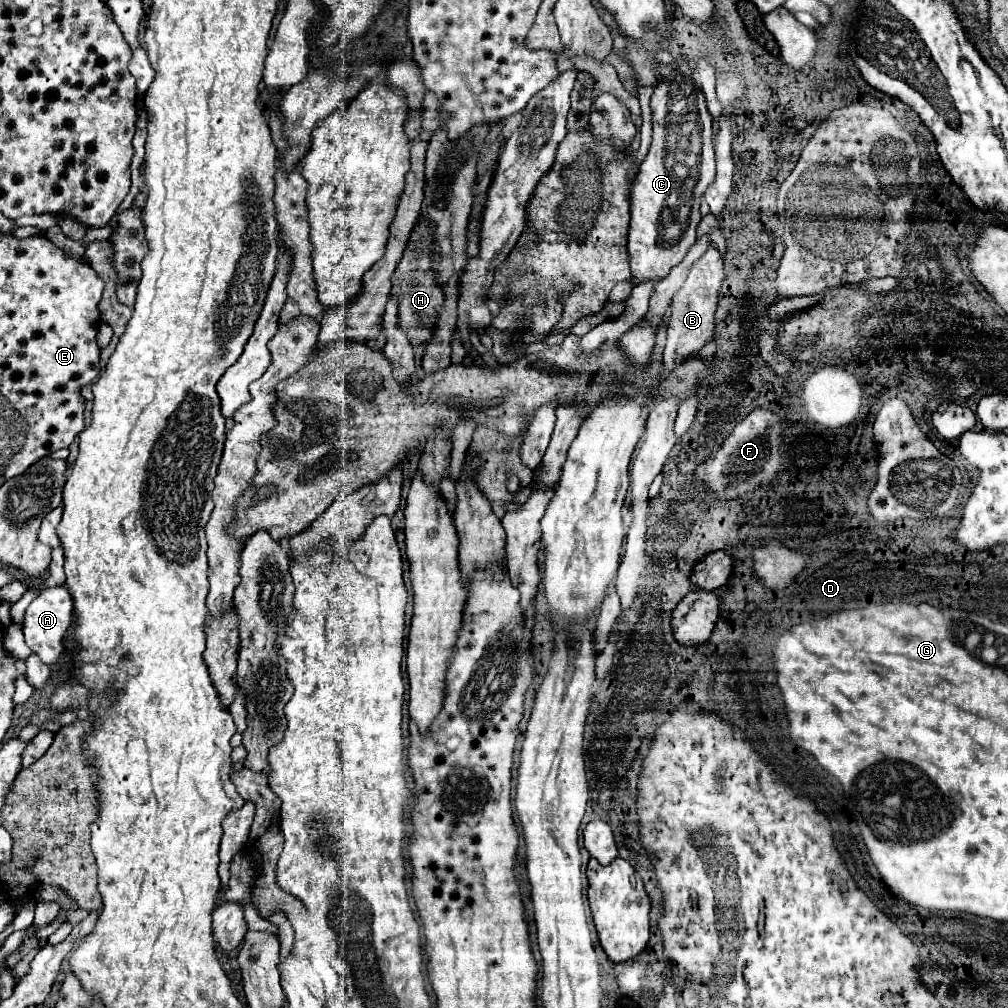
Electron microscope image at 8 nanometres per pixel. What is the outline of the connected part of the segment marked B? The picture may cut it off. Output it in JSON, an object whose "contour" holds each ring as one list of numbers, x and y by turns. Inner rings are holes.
{"contour":[[710,243,706,253,692,263,690,267,690,273,684,281,684,285,678,289,678,293,672,297,672,315,670,315,670,321,668,321,668,337,666,337,666,347,664,347,664,371,662,375,666,375,668,371,672,371,678,363,682,363,692,351,698,351,706,345,706,341,712,337,712,331,714,331,714,311,716,311,716,301,718,301,718,291,720,291,720,283,724,279,724,267,722,267,722,257,718,253,718,249]]}

